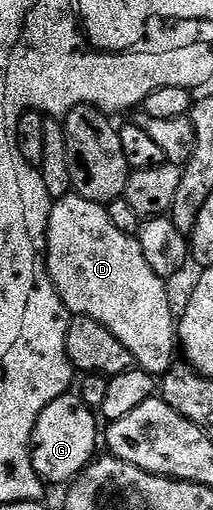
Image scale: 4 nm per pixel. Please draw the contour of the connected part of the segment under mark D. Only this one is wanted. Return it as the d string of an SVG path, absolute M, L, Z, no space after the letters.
M73 192L57 199L50 208L50 219L48 220L48 228L46 229L45 255L46 270L50 273L52 284L60 296L60 300L65 304L67 311L71 315L79 314L80 316L88 316L92 320L96 320L96 324L104 324L104 328L108 328L108 332L112 332L112 336L116 336L116 340L120 340L120 344L124 344L124 348L128 348L128 352L134 357L137 369L147 370L149 374L161 376L175 365L176 310L170 307L170 294L166 291L167 283L160 276L156 276L156 272L152 272L152 268L148 268L148 260L144 260L144 252L140 248L138 241L124 236L124 232L120 232L120 228L116 228L116 224L112 224L112 220L108 220L108 209L103 203L84 200L79 194Z

